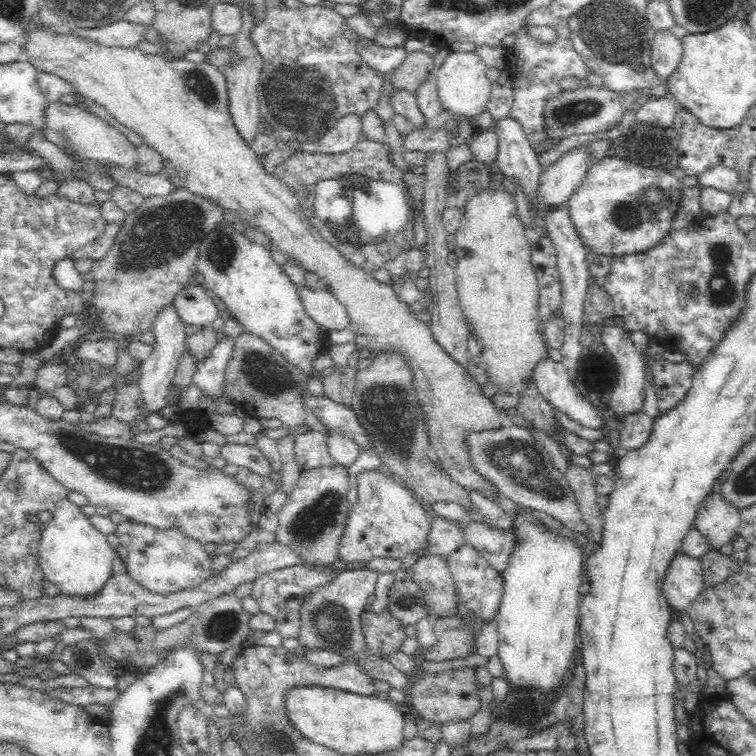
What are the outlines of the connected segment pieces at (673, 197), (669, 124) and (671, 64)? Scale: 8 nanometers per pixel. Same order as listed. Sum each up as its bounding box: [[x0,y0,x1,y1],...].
[[566,156,681,258],[634,96,676,130],[651,31,682,79]]

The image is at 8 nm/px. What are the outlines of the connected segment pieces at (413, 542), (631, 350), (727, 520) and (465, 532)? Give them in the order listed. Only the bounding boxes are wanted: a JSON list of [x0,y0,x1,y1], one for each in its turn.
[[340,469,431,563],[596,317,646,422],[692,493,740,551],[454,520,518,573]]

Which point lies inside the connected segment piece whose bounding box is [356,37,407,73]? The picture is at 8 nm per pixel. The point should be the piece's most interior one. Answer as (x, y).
(382, 59)

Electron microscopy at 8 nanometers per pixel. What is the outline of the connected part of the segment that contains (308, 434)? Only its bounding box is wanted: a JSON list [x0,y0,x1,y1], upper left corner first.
[291,429,334,472]

